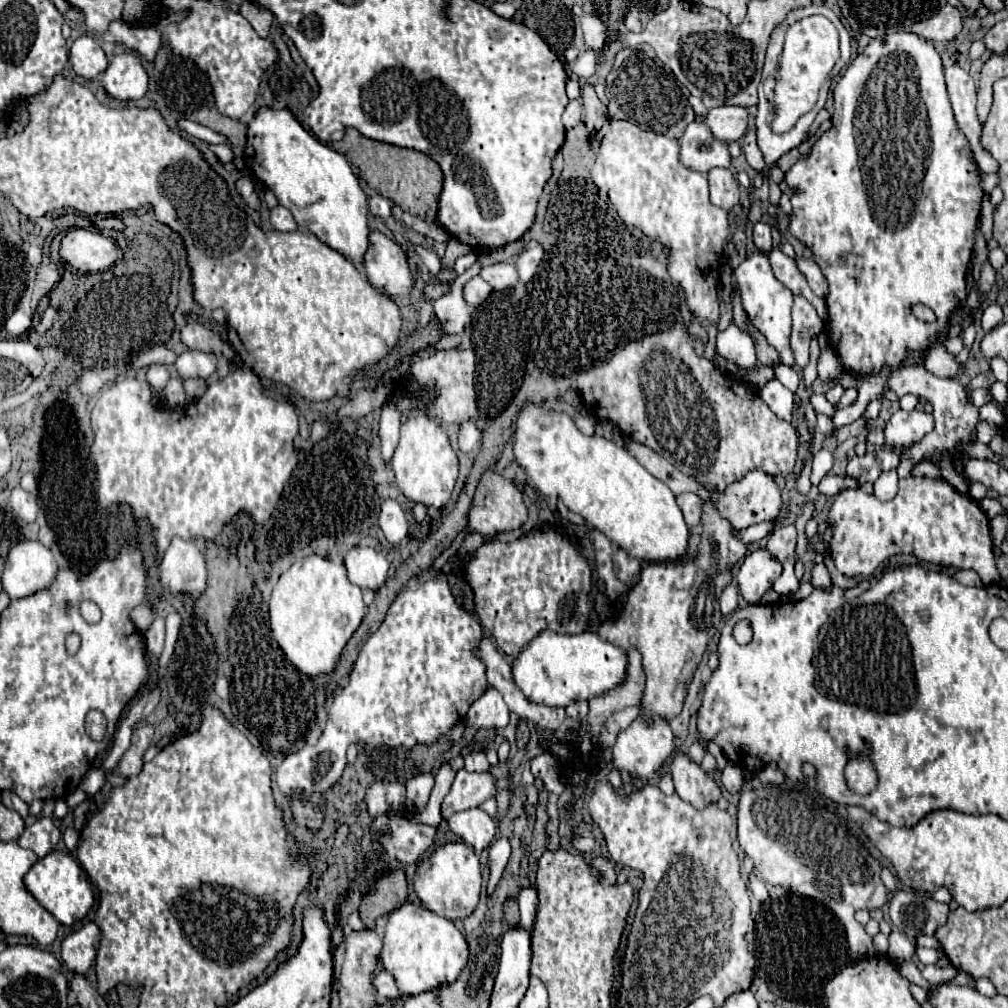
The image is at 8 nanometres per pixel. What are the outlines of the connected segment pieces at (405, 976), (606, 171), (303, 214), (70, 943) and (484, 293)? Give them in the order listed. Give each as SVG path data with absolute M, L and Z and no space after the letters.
M405 901L399 909L389 913L385 939L383 939L383 949L381 949L379 959L383 963L383 969L389 971L395 977L397 987L399 987L399 991L403 995L419 995L419 993L437 989L443 983L453 983L459 977L461 969L467 965L469 945L467 945L463 933L453 925L453 921L435 915L433 911L429 911L429 909L421 907L421 905L417 907L417 905L411 905L409 901Z
M607 121L595 135L595 139L591 137L591 145L595 151L595 165L591 169L591 176L598 190L609 195L609 201L613 203L625 225L641 229L647 237L667 247L667 271L673 281L681 285L689 311L701 321L717 323L717 281L719 265L723 261L723 249L729 237L729 213L709 201L707 177L683 167L683 163L679 161L679 143L675 139L657 135L655 131L643 131L629 121Z
M261 107L247 123L245 161L255 177L275 193L299 225L305 225L323 243L343 253L355 265L367 251L367 197L345 155L313 137L289 109Z
M89 921L87 925L83 925L75 933L71 933L61 943L61 955L63 955L65 967L69 971L87 973L87 969L95 961L99 943L101 943L101 931L95 925L95 921Z
M477 275L477 277L473 277L471 281L467 281L467 283L463 285L465 301L467 301L471 307L481 305L481 303L489 297L489 293L491 293L491 285L489 285L489 283L485 283L479 275Z

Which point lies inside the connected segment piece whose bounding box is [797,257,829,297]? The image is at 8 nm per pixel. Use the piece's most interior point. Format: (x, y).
(810, 269)

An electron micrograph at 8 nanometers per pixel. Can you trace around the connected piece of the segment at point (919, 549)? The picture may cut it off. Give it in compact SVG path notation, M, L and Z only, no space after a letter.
M913 479L899 481L899 493L893 501L877 501L875 495L861 489L847 489L835 495L829 519L835 523L831 541L831 559L847 575L871 575L891 555L915 555L919 561L937 563L953 569L975 569L985 585L999 583L999 571L991 551L989 519L979 503L959 495L945 481Z

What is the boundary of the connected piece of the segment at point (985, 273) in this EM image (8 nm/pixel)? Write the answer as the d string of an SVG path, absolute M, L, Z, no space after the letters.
M985 263L983 269L981 269L981 279L979 279L979 285L981 285L981 297L993 287L993 283L995 283L995 271L991 269L989 263Z

